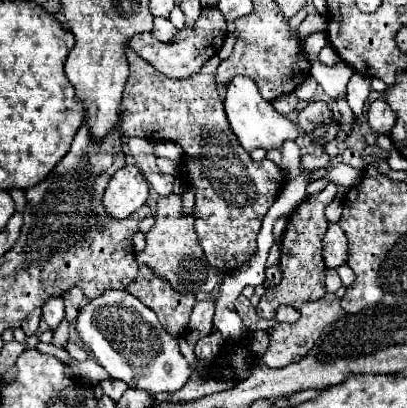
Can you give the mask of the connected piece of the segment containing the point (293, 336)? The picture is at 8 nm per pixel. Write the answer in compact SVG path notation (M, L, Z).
M325 294L321 300L315 300L315 302L305 302L301 306L301 318L297 324L279 324L273 334L271 334L271 344L267 348L267 352L263 354L261 362L267 364L269 368L283 368L285 364L291 364L291 362L297 362L301 358L307 356L307 352L313 348L313 344L317 342L317 338L321 336L323 328L329 326L331 322L343 318L347 313L341 306L339 306L339 298L335 294Z

